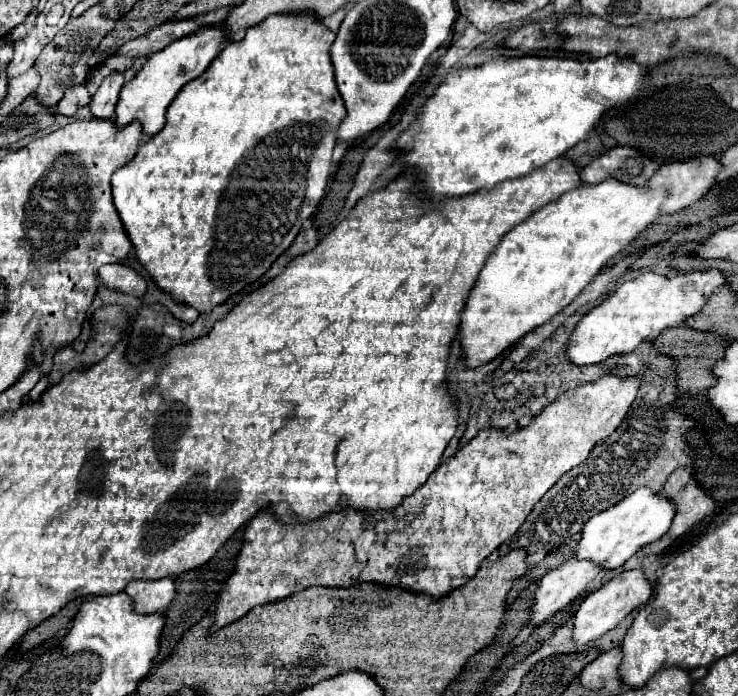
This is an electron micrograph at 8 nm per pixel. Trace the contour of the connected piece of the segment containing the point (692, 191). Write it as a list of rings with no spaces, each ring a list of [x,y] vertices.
[[[703,156],[693,160],[679,160],[663,164],[657,174],[649,180],[651,188],[667,186],[669,198],[661,206],[661,212],[679,212],[689,204],[697,202],[717,184],[717,174],[721,170],[719,158]]]

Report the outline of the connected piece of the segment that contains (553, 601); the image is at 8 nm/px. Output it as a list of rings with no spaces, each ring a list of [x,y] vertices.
[[[569,558],[559,568],[549,570],[537,588],[531,624],[543,624],[551,614],[563,610],[571,600],[575,600],[581,592],[587,590],[587,584],[603,572],[601,566],[589,560]]]

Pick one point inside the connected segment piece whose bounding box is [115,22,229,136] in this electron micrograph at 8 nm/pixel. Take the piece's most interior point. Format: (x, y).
(145, 98)

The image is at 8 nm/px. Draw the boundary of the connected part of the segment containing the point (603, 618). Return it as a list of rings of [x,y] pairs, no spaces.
[[[627,570],[623,572],[623,576],[617,576],[613,580],[609,580],[607,584],[603,584],[599,590],[591,592],[583,604],[579,606],[579,610],[575,612],[573,618],[573,630],[571,630],[571,640],[577,646],[587,646],[589,642],[599,640],[601,636],[605,636],[607,632],[611,632],[615,626],[619,626],[627,614],[631,614],[637,606],[645,604],[651,598],[651,584],[647,582],[647,578],[643,576],[643,570]]]

